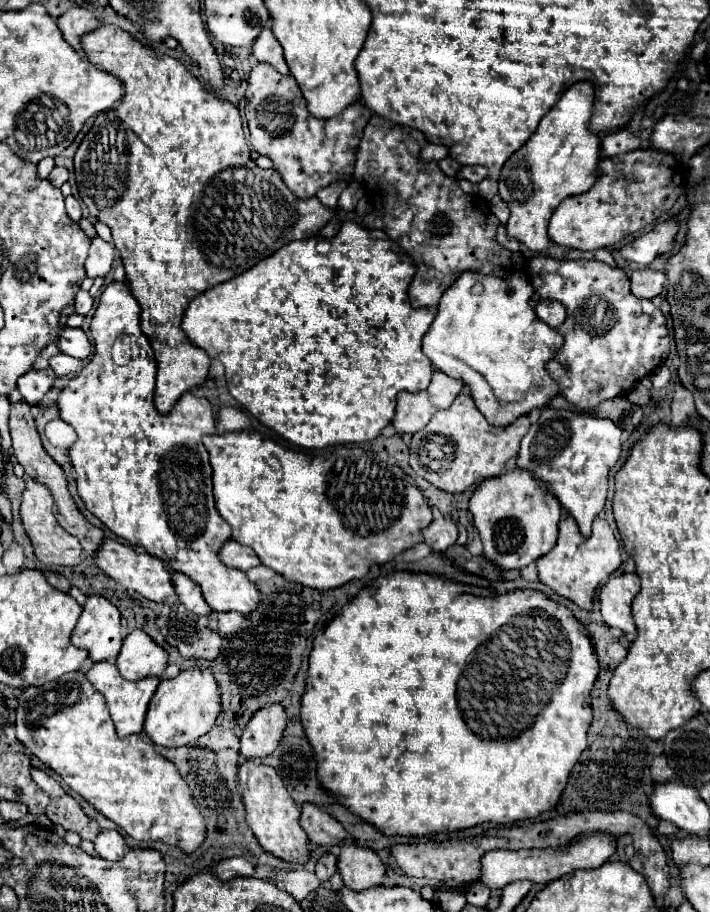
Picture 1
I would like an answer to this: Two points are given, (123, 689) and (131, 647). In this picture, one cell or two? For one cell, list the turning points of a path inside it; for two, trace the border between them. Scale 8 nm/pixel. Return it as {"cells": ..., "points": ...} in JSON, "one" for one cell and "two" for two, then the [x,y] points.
{"cells":"two","points":[[115,663],[115,665],[118,667],[118,670],[120,671],[120,674],[126,680],[136,681],[147,678],[148,676],[155,676],[160,678]]}

